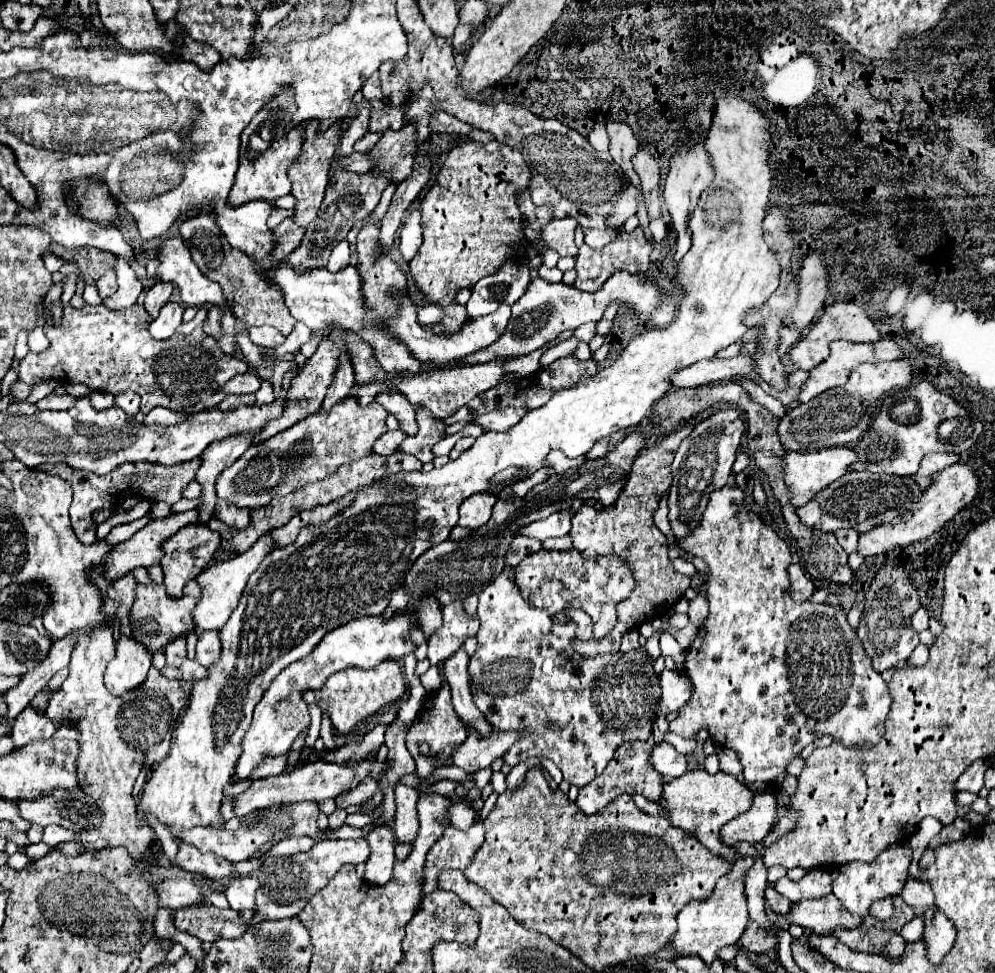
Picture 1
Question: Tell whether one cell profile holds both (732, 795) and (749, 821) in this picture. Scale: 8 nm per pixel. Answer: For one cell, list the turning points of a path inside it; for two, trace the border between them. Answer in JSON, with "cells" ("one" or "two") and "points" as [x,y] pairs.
{"cells":"two","points":[[753,794],[750,809],[722,826],[721,839],[726,846],[733,848],[742,842],[749,842],[758,846]]}

